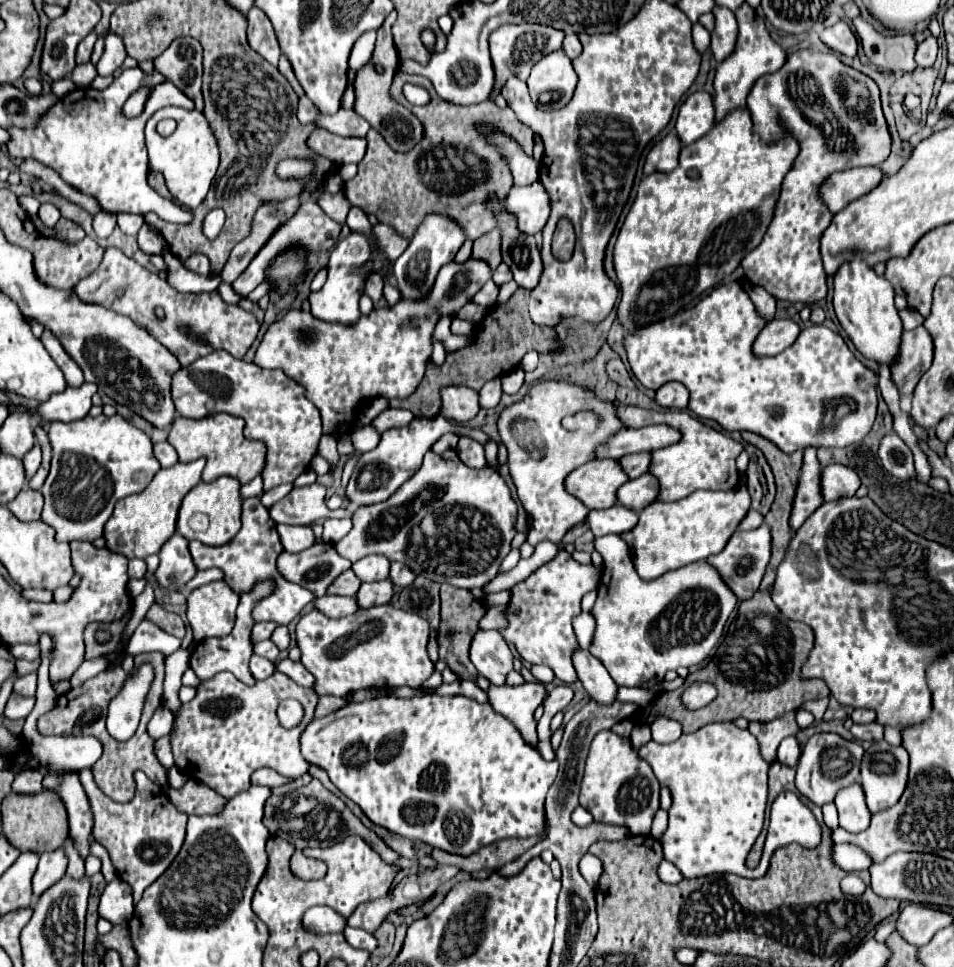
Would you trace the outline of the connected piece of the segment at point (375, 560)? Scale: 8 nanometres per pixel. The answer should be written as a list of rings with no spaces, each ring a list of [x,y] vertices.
[[[369,555],[357,563],[353,563],[353,571],[357,573],[357,577],[361,581],[381,581],[381,579],[387,579],[389,577],[389,559],[383,557],[383,555]]]

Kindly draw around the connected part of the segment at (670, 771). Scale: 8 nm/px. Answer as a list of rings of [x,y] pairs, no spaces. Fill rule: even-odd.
[[[709,723],[669,745],[651,741],[639,755],[673,795],[669,827],[661,837],[665,859],[675,863],[683,877],[717,873],[753,879],[745,857],[763,829],[769,771],[757,751],[757,739],[735,723]]]

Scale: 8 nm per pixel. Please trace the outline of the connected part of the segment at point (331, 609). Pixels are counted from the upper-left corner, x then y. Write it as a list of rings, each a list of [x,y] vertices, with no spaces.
[[[325,595],[325,599],[315,601],[315,607],[327,617],[347,617],[359,609],[355,597],[339,597],[339,595]]]

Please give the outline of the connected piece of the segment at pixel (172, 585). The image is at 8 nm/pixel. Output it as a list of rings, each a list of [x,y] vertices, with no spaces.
[[[177,533],[161,547],[159,559],[161,563],[155,571],[155,579],[165,593],[181,591],[197,573],[187,549],[187,539]]]

